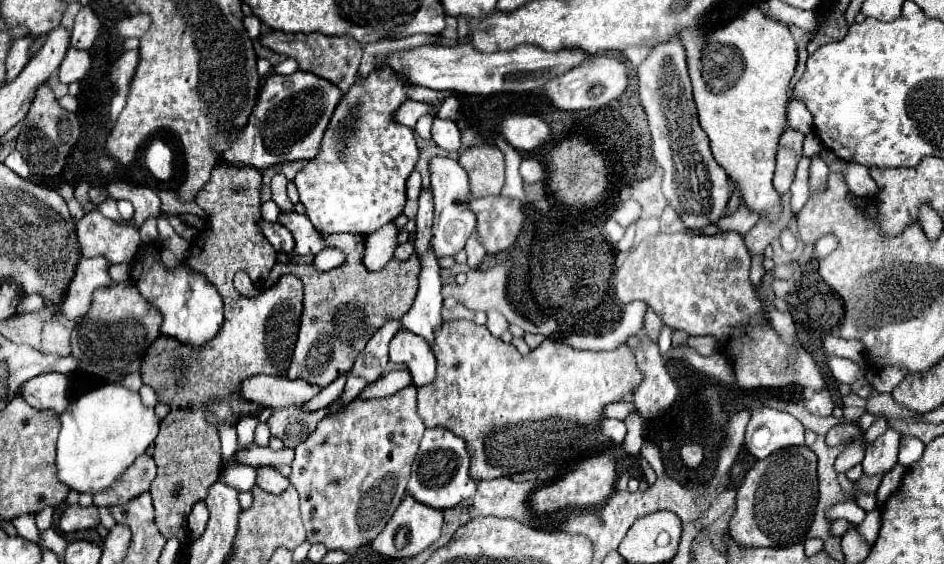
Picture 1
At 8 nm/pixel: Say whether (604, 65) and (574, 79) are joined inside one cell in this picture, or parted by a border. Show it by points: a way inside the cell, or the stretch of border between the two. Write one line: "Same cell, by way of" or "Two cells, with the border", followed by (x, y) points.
Same cell, by way of (588, 70)

